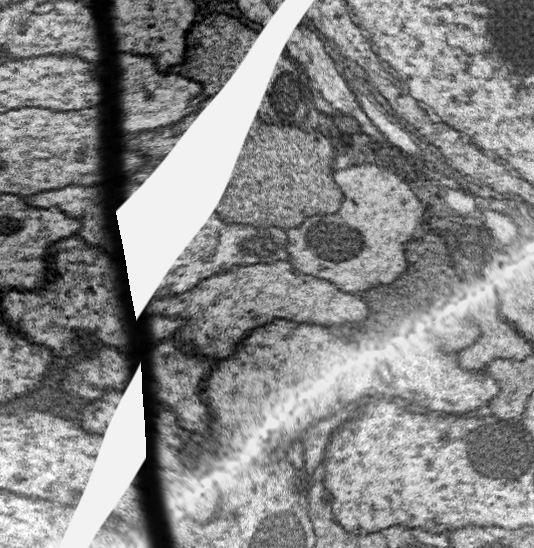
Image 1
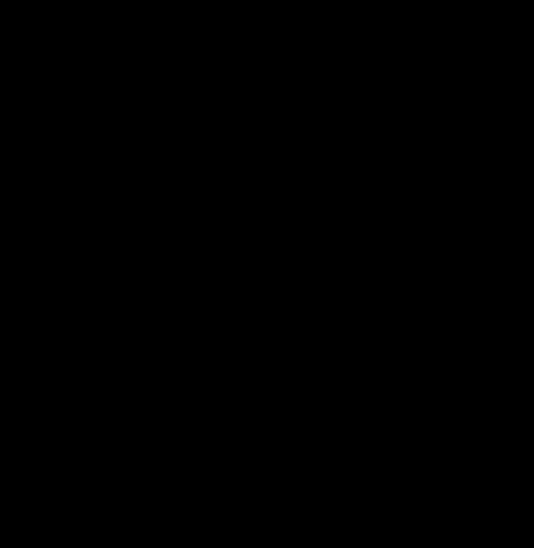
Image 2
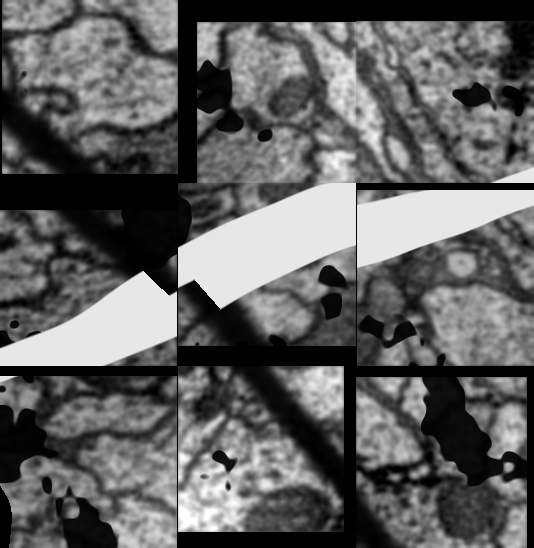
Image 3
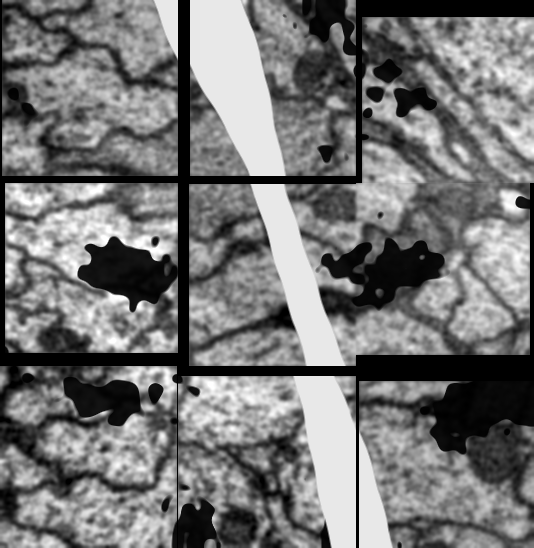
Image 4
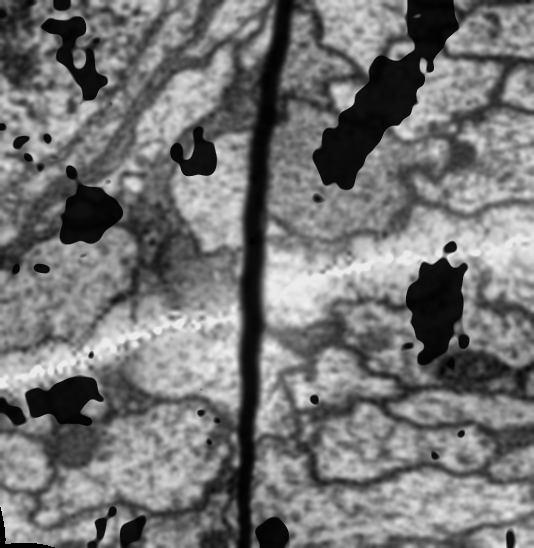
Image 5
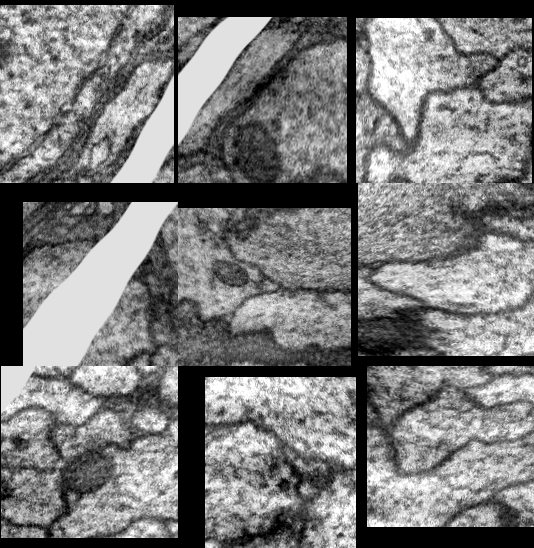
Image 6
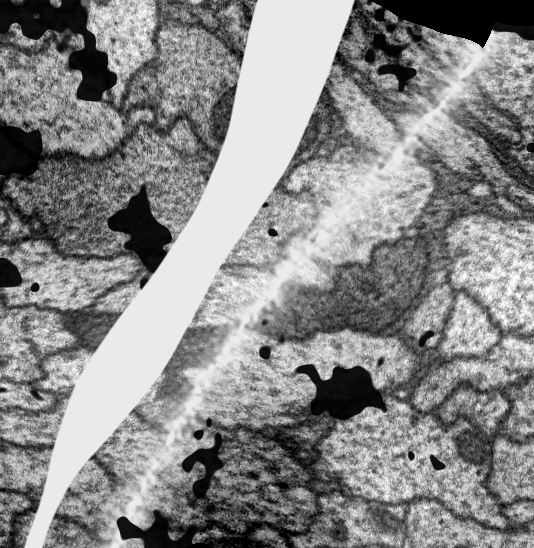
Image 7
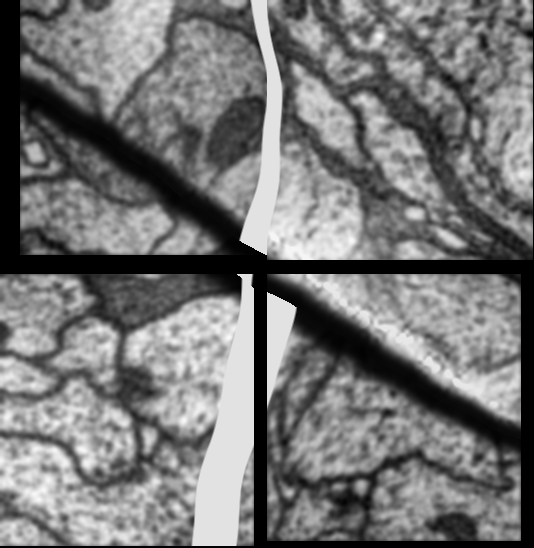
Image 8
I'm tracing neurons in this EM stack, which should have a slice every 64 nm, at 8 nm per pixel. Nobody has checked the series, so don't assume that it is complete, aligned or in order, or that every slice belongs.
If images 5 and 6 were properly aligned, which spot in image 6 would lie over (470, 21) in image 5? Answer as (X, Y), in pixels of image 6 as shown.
(499, 65)

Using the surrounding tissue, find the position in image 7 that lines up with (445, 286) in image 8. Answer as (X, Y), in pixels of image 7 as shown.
(495, 248)

